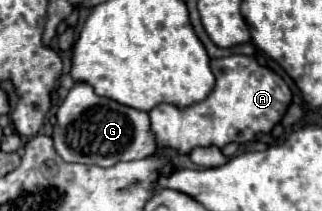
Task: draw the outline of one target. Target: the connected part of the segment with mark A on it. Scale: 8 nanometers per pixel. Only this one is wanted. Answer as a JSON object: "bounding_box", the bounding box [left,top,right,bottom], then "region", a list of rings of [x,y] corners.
{"bounding_box":[150,55,292,155],"region":[[[230,55],[210,61],[216,85],[212,93],[186,109],[176,109],[174,105],[156,105],[150,115],[150,129],[156,137],[158,147],[168,147],[176,153],[188,155],[196,147],[224,147],[230,141],[246,143],[258,133],[272,131],[276,123],[282,121],[292,93],[284,79],[274,71],[262,67],[254,57]]]}

